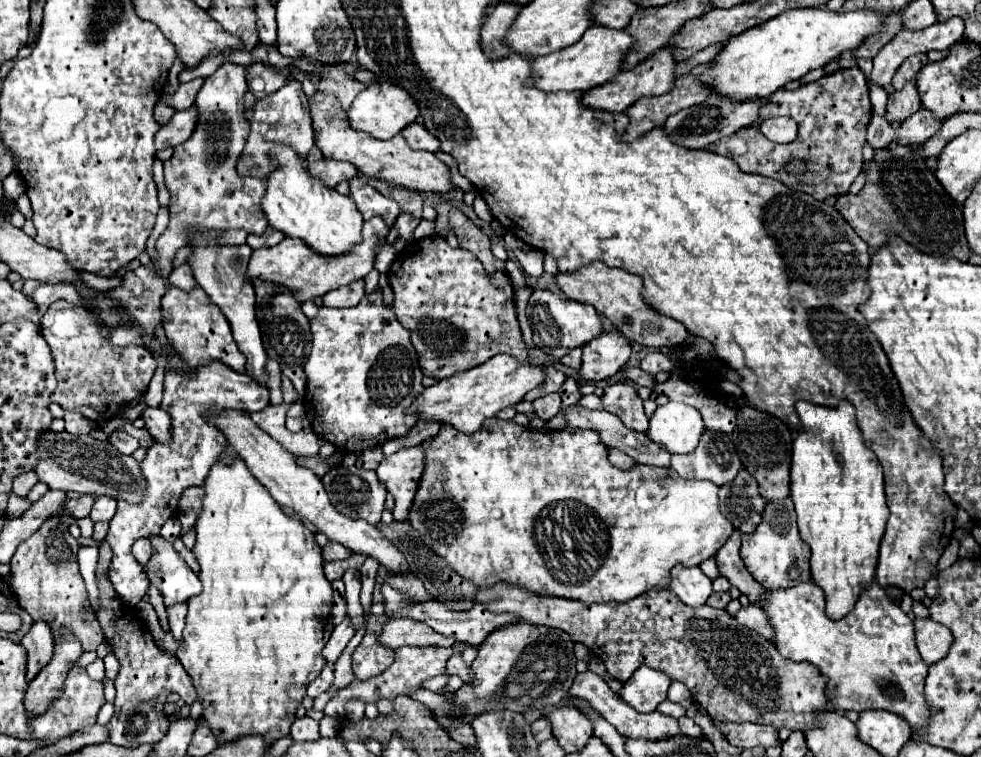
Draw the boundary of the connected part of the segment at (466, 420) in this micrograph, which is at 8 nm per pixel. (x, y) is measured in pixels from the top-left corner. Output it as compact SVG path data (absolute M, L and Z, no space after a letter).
M495 355L491 357L491 361L481 363L479 367L473 367L459 375L451 375L427 387L411 405L411 413L419 411L421 419L437 419L441 423L451 423L455 429L471 435L483 425L483 421L495 417L503 407L517 405L519 401L523 401L525 393L543 383L543 379L543 367L519 361L511 355Z

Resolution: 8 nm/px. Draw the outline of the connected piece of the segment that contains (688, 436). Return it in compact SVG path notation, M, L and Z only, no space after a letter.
M669 401L667 405L657 407L649 421L647 437L669 453L691 453L703 431L705 423L695 407Z

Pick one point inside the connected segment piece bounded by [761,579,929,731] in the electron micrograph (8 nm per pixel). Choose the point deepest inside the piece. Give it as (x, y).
(869, 657)

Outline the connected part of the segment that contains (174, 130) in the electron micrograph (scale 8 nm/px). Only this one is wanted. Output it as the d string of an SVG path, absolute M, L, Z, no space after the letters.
M195 107L175 113L171 117L171 121L167 125L163 125L159 129L159 133L155 135L155 147L167 149L167 147L175 147L175 145L181 145L183 141L187 141L195 131L197 117L199 117L199 111L195 111Z

